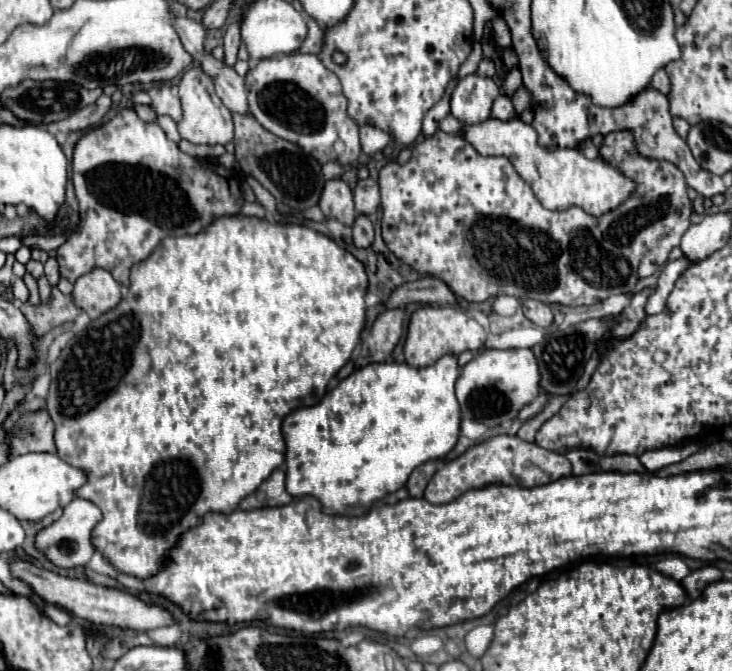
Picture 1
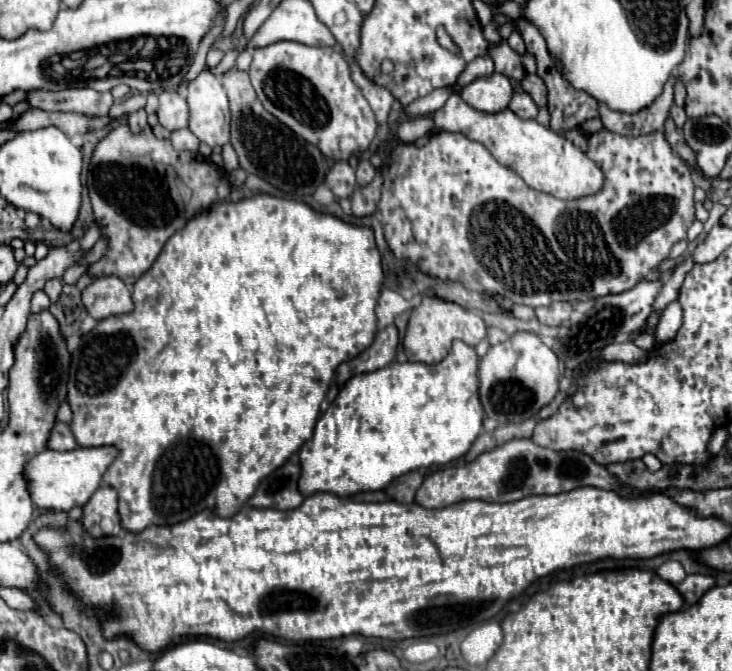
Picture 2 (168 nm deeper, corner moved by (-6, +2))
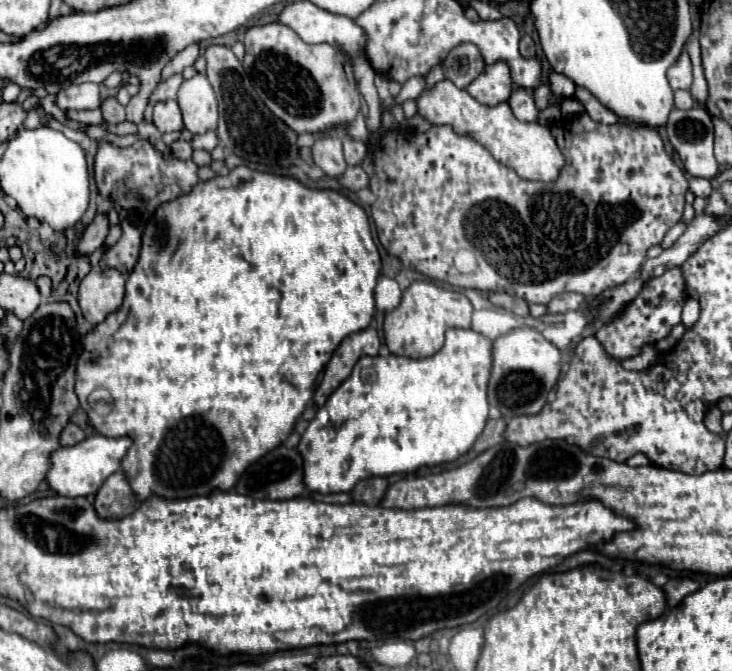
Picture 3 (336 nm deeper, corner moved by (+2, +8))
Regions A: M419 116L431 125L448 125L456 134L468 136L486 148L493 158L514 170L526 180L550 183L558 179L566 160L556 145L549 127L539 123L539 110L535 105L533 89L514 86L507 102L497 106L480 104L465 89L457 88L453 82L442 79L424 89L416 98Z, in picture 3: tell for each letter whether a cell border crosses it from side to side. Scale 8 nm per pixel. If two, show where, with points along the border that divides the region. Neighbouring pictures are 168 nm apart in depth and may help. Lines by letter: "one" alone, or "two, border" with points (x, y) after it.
A: two, border (507, 102), (511, 111), (521, 121), (538, 123)

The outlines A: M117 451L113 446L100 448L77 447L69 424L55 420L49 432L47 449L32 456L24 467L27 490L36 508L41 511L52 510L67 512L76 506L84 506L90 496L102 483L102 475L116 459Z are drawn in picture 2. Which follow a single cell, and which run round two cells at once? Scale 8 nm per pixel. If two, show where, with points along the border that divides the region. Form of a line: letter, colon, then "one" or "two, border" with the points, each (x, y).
A: two, border (76, 447), (64, 451), (47, 449)

